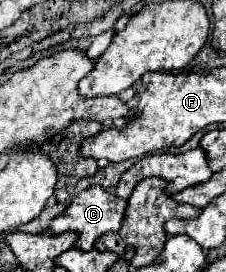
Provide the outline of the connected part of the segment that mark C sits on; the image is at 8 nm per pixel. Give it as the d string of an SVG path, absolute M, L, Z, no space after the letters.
M93 185L93 187L85 189L83 193L79 193L61 217L51 221L49 231L55 233L55 235L61 235L65 231L77 231L79 233L77 247L87 251L87 249L91 249L95 245L95 241L101 235L121 229L121 225L125 221L125 211L127 211L127 201L125 199L121 199L117 195L109 195L101 185Z

